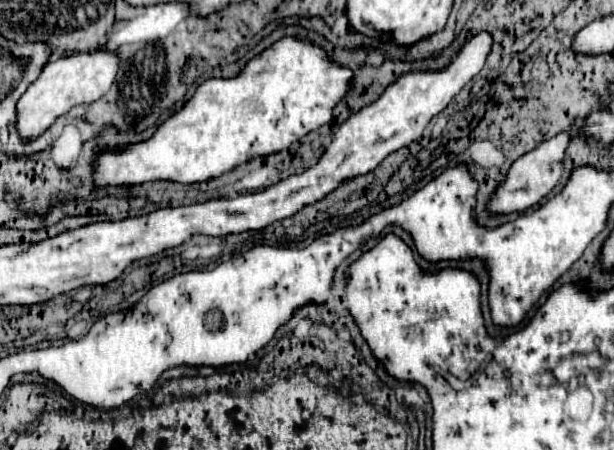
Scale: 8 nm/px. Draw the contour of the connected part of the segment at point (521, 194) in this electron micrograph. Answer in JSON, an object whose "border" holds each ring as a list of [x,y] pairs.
{"border":[[[561,131],[561,133],[557,133],[557,137],[543,141],[537,149],[515,159],[509,167],[509,173],[505,175],[505,181],[501,185],[497,185],[493,197],[489,199],[487,211],[491,215],[507,215],[507,213],[515,213],[515,211],[519,213],[519,211],[525,211],[525,209],[537,205],[557,185],[557,181],[563,173],[563,157],[565,157],[565,151],[567,151],[571,139],[573,139],[571,133]]]}

